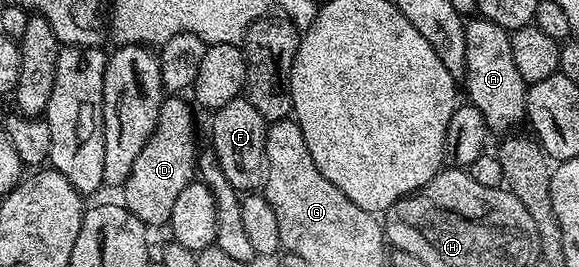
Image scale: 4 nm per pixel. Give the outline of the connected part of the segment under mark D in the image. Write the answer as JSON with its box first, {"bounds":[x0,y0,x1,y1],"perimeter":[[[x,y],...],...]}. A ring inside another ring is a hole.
{"bounds":[120,96,199,228],"perimeter":[[[182,96],[163,97],[156,128],[140,156],[136,156],[128,180],[120,187],[121,205],[129,208],[132,216],[140,219],[147,228],[165,227],[169,223],[180,192],[184,192],[196,178],[199,151],[194,150],[194,114],[190,111],[191,103],[184,99]]]}

